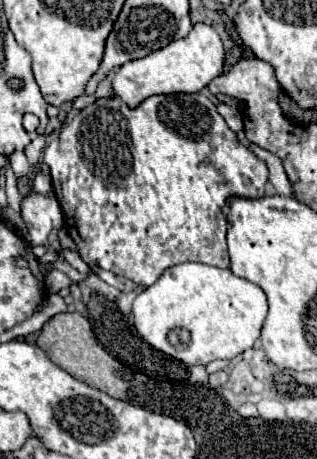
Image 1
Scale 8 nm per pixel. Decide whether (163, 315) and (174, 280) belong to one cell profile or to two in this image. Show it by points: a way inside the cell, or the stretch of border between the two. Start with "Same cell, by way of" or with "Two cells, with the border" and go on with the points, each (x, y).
Same cell, by way of (159, 298)

